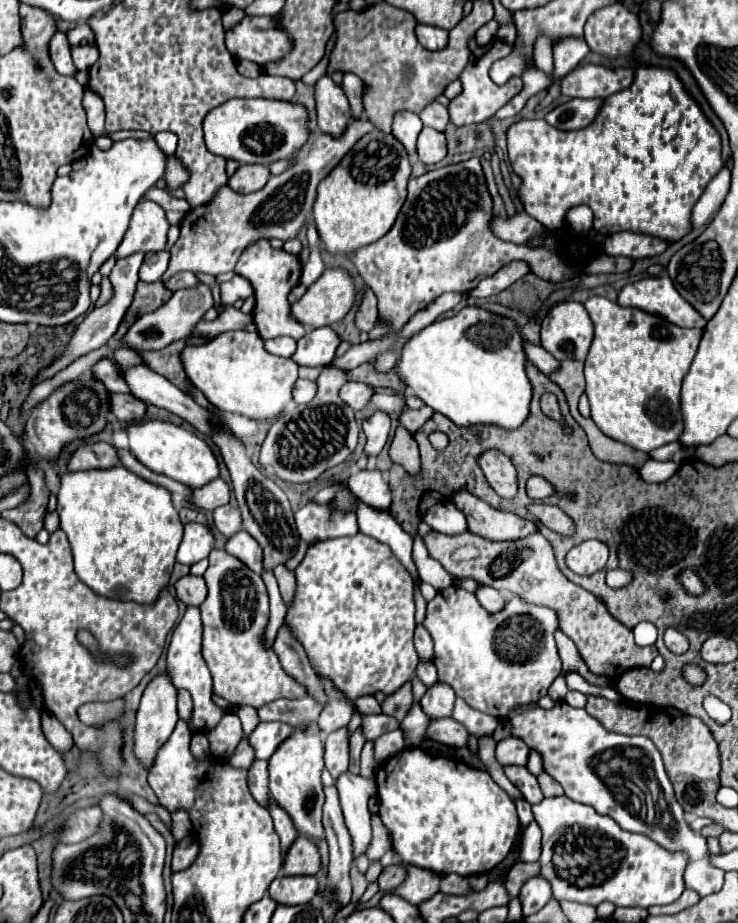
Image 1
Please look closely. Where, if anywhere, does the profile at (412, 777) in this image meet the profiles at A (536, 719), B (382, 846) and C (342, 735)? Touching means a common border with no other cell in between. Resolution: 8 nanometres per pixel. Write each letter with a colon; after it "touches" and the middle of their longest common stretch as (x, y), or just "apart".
A: apart
B: touches (387, 830)
C: apart

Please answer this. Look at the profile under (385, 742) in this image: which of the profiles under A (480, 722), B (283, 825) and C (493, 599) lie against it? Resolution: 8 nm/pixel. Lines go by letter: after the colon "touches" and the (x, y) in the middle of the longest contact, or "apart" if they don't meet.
A: apart
B: apart
C: apart

